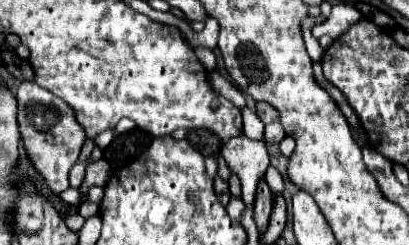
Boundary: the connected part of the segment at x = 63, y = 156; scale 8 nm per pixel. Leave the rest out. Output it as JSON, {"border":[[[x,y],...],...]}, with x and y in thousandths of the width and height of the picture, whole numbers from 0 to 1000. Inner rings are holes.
{"border":[[[51,335],[42,367],[42,424],[46,539],[61,571],[66,629],[81,678],[95,694],[110,759],[130,792],[149,792],[169,767],[169,694],[193,653],[193,620],[208,580],[208,531],[198,506],[188,506],[188,482],[178,473],[178,441],[169,441],[169,424],[130,392],[120,367],[90,351],[86,335]]]}

